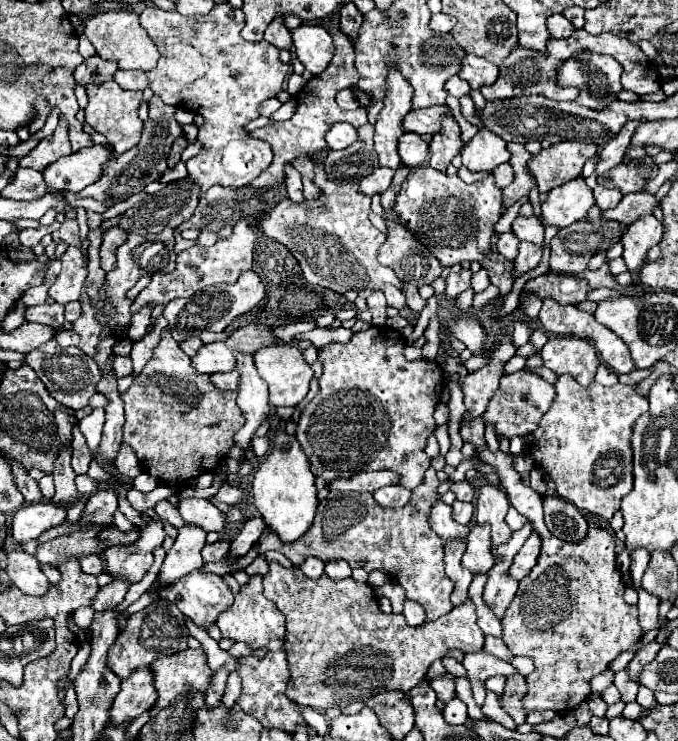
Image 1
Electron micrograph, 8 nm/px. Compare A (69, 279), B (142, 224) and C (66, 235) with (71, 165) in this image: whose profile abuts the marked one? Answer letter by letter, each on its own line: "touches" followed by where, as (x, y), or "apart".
A: apart
B: apart
C: apart

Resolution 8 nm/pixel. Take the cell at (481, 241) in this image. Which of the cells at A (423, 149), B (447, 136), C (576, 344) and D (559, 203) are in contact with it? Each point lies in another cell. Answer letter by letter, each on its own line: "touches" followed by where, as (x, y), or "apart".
A: touches (418, 165)
B: touches (435, 168)
C: apart
D: apart

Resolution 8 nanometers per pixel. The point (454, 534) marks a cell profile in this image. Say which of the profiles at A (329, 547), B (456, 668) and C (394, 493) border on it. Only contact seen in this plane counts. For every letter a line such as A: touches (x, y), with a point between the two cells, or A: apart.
A: touches (433, 529)
B: apart
C: apart

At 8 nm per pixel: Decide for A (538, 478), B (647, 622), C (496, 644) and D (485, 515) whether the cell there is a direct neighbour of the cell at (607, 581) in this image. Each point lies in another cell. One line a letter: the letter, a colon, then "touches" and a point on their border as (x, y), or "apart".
A: touches (536, 491)
B: touches (638, 619)
C: touches (508, 647)
D: touches (507, 495)

